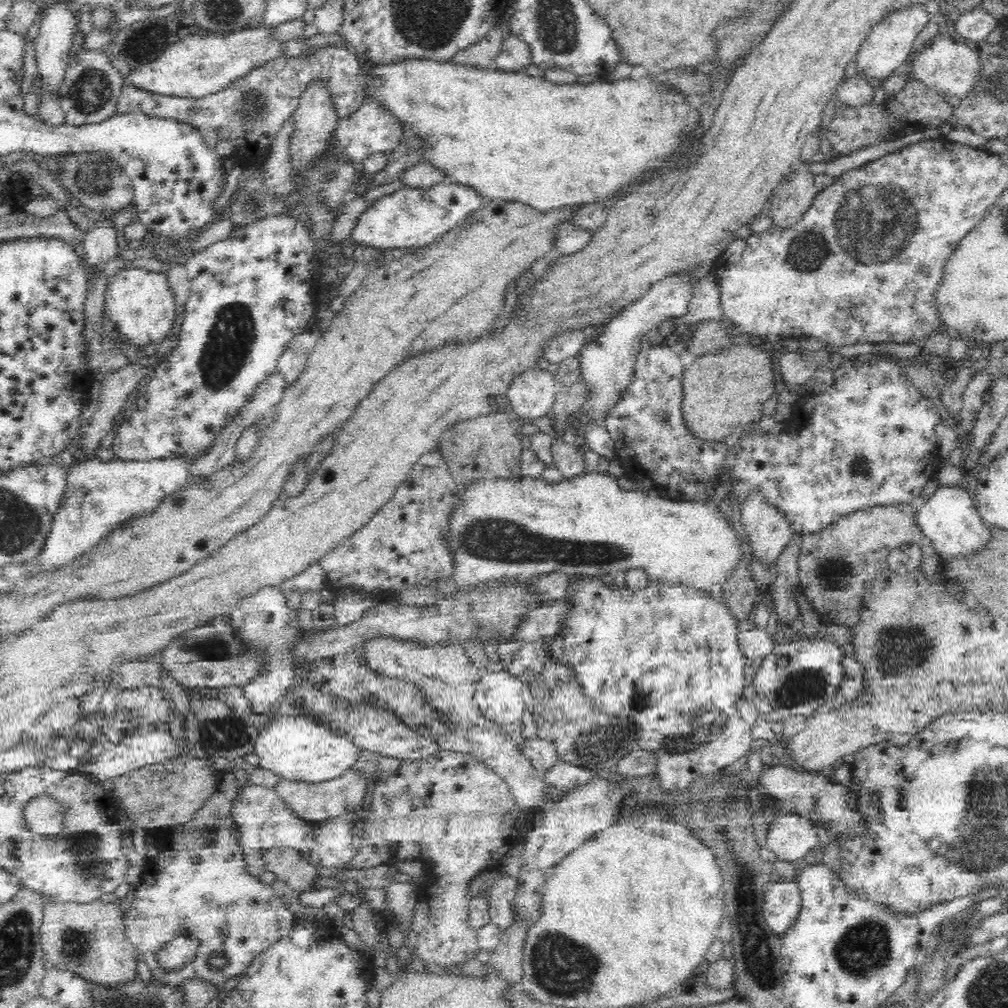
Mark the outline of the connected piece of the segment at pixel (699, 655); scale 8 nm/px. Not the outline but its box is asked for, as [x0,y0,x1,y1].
[550,578,755,794]

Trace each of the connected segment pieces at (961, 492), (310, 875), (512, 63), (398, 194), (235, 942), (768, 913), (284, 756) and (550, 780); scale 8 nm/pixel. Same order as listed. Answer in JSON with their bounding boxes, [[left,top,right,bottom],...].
[[916,483,990,562],[263,846,318,892],[494,32,532,73],[350,183,486,250],[124,850,295,987],[764,880,801,938],[254,716,362,783],[543,762,596,794]]

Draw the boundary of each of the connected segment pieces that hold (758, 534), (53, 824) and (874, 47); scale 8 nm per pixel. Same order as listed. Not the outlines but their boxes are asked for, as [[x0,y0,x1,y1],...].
[[741,491,794,564],[22,795,71,836],[855,5,930,79]]

